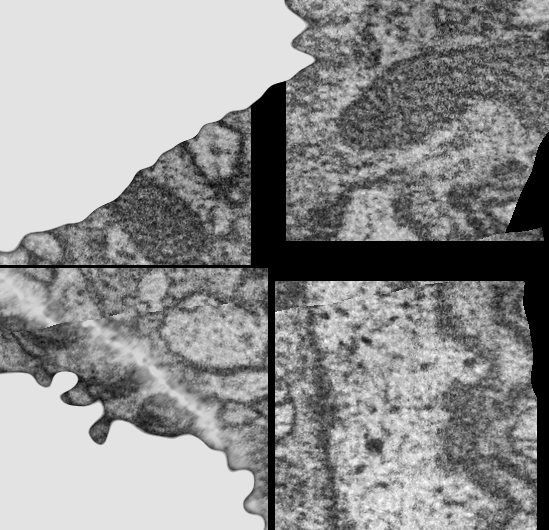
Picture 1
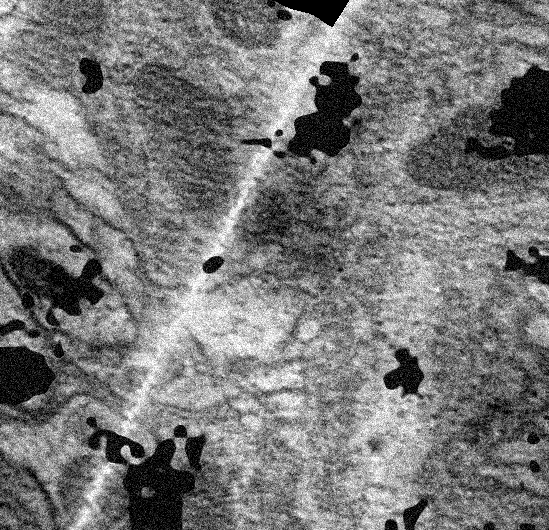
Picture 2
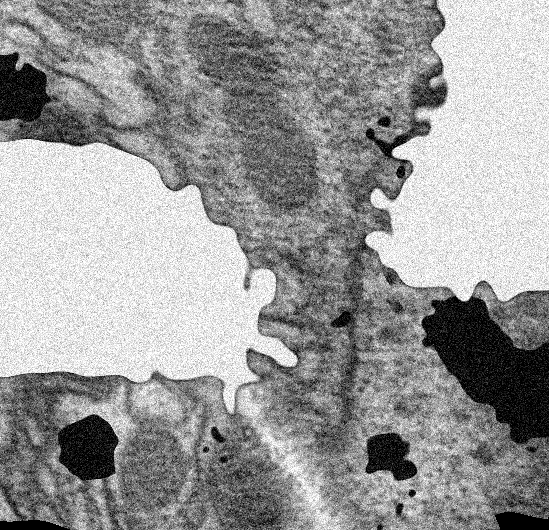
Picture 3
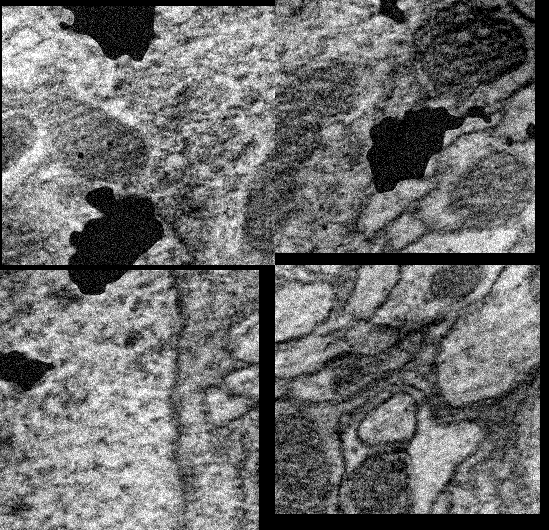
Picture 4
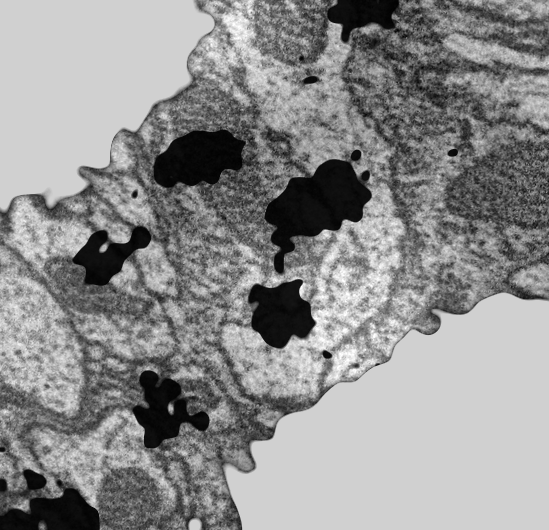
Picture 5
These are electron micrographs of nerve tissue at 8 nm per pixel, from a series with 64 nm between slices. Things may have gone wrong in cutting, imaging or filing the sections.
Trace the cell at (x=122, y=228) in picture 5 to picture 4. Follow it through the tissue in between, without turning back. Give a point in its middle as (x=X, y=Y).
(x=403, y=230)

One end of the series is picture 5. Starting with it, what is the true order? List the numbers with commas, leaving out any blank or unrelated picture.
5, 2, 1, 3, 4

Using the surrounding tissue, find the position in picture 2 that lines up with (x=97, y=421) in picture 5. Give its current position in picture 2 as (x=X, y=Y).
(x=54, y=407)

